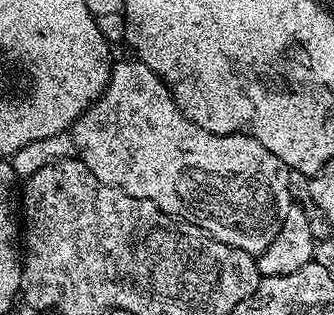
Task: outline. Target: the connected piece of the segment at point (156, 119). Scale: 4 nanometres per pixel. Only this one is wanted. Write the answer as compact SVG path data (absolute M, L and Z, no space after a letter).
M117 62L112 69L108 87L75 121L70 134L75 154L106 185L114 185L130 197L138 197L158 205L168 215L201 227L231 247L242 249L252 256L261 255L270 241L278 237L286 213L294 205L288 188L289 169L266 145L252 135L215 135L191 123L172 100L172 92L145 63Z

